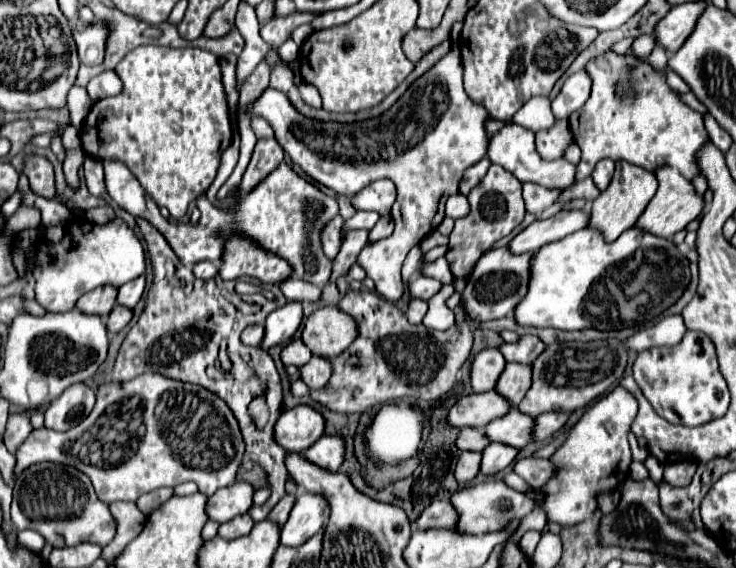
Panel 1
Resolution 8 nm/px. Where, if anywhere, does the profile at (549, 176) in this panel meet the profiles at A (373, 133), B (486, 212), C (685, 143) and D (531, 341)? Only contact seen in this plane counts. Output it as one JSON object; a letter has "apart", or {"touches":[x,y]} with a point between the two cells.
{"A":{"touches":[487,147]},"B":{"touches":[508,171]},"C":{"touches":[575,173]},"D":"apart"}

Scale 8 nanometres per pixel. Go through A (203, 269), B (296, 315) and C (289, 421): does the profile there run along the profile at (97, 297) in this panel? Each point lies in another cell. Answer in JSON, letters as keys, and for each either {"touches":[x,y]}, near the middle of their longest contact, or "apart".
{"A":"apart","B":"apart","C":"apart"}

